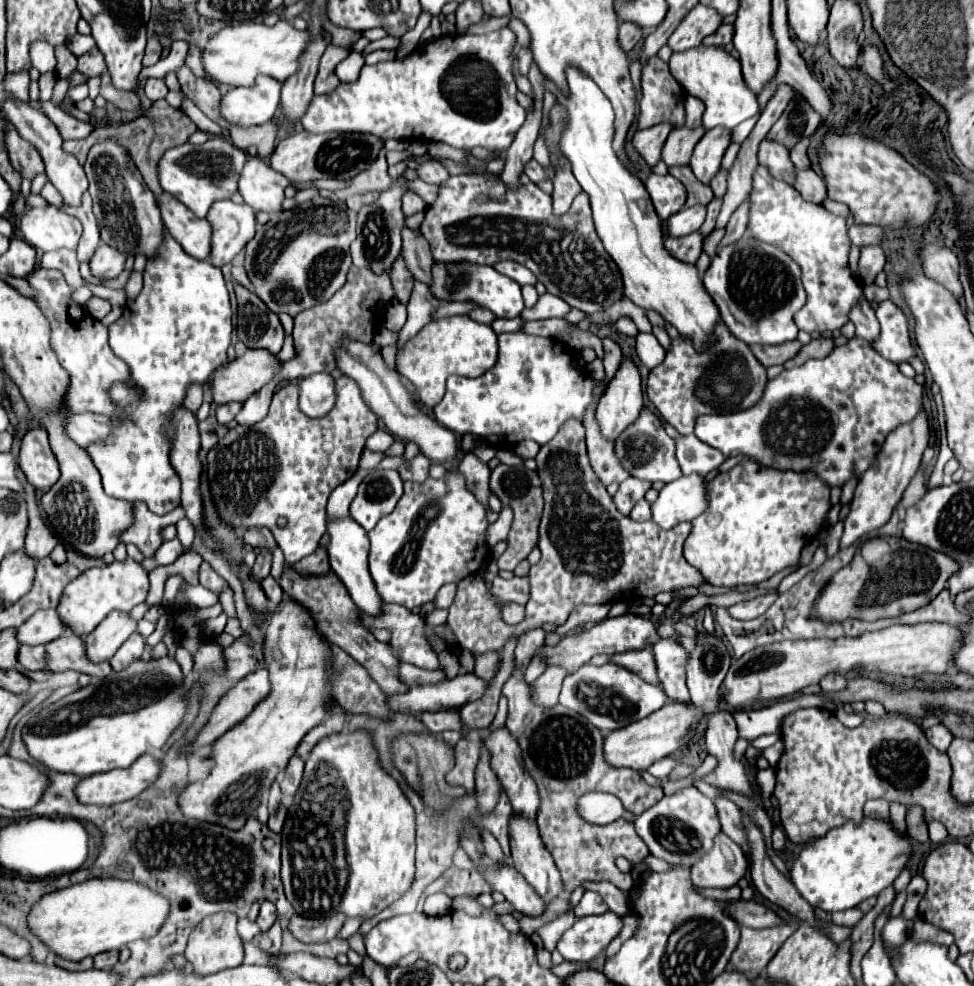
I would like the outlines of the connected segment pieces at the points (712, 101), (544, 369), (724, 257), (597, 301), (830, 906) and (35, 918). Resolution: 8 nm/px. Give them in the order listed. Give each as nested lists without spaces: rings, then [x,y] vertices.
[[[699,45],[689,51],[673,53],[669,59],[669,69],[687,95],[693,95],[705,103],[705,113],[703,113],[705,129],[713,129],[717,125],[733,129],[741,121],[753,117],[759,111],[757,95],[749,91],[747,85],[743,83],[741,63],[733,59],[723,47]]]
[[[523,331],[515,333],[501,333],[499,335],[499,359],[497,363],[483,373],[481,377],[449,377],[447,379],[447,393],[441,399],[439,405],[435,405],[435,421],[443,427],[451,429],[453,433],[465,435],[473,433],[487,441],[493,447],[501,447],[501,444],[519,443],[523,439],[531,439],[539,445],[545,445],[555,437],[559,427],[569,419],[583,419],[583,411],[591,403],[593,395],[593,379],[585,373],[571,367],[571,357],[567,351],[567,345],[557,339],[545,339],[527,335]]]
[[[743,235],[737,243],[717,247],[703,285],[721,311],[731,335],[747,345],[781,345],[797,337],[793,315],[805,305],[799,265],[779,247],[761,243],[751,235]]]
[[[455,175],[441,185],[437,201],[427,209],[427,215],[421,223],[421,233],[431,245],[433,259],[439,263],[467,261],[477,265],[495,265],[497,261],[505,259],[521,263],[535,273],[535,277],[547,287],[551,295],[561,297],[565,303],[585,311],[587,315],[603,311],[623,297],[623,281],[619,267],[603,249],[603,243],[595,233],[591,205],[585,193],[577,195],[565,215],[555,215],[551,195],[543,193],[535,183],[509,189],[499,177],[487,179],[485,175]]]
[[[865,815],[861,823],[847,821],[843,827],[829,829],[825,837],[807,843],[791,869],[791,877],[809,905],[827,913],[845,911],[889,887],[905,869],[911,853],[909,837],[899,833],[891,821]]]
[[[87,879],[83,883],[51,891],[43,895],[29,911],[27,915],[27,925],[33,935],[57,957],[71,959],[71,961],[81,961],[85,957],[93,957],[103,951],[119,949],[131,941],[137,939],[149,939],[159,931],[163,925],[163,919],[167,919],[169,903],[163,899],[159,893],[151,891],[149,887],[143,887],[141,883],[135,881],[121,881],[121,879]]]

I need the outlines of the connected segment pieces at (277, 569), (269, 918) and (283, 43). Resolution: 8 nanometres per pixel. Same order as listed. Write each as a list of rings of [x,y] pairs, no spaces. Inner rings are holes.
[[[277,546],[275,551],[273,551],[273,569],[271,569],[271,575],[275,579],[279,579],[281,571],[283,571],[283,565],[285,565],[285,557],[283,557],[283,551]]]
[[[263,901],[261,903],[261,911],[259,911],[259,917],[257,917],[257,925],[261,927],[261,931],[267,931],[277,919],[277,909],[271,901]]]
[[[251,21],[227,25],[207,41],[201,53],[201,63],[209,79],[225,85],[251,85],[255,83],[257,75],[267,75],[277,81],[285,81],[289,75],[297,71],[297,59],[307,43],[307,31],[297,31],[287,21],[277,21],[273,27]]]

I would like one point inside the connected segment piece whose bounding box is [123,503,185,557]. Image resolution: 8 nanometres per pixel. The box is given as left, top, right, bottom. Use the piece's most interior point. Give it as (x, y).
(146, 531)

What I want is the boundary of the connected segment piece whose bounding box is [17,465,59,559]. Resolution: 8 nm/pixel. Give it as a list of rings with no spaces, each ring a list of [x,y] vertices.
[[[17,465],[17,477],[19,477],[19,481],[25,483],[23,493],[25,493],[25,501],[27,501],[27,513],[29,513],[29,531],[25,537],[25,553],[35,559],[43,559],[55,549],[55,545],[59,541],[51,533],[51,529],[45,525],[45,517],[37,505],[35,487],[31,483],[27,483],[25,473],[19,469],[19,465]]]

